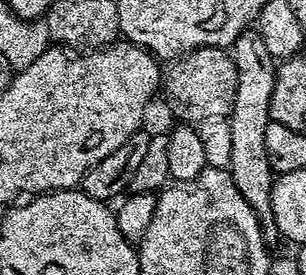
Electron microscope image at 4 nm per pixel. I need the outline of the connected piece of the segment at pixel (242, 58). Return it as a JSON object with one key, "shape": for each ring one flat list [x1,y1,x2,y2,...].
{"shape":[[249,28,238,36,238,40,230,47,234,60,234,68,238,68,238,88,234,92,232,113,228,118,231,133,230,164,231,173,238,192,250,204,260,222,260,229,265,239,277,237,272,211,272,184,274,175,270,168,270,160,266,160,266,128,270,121,270,96,274,92,277,59,270,56,266,44,262,44,262,36,255,28]]}

